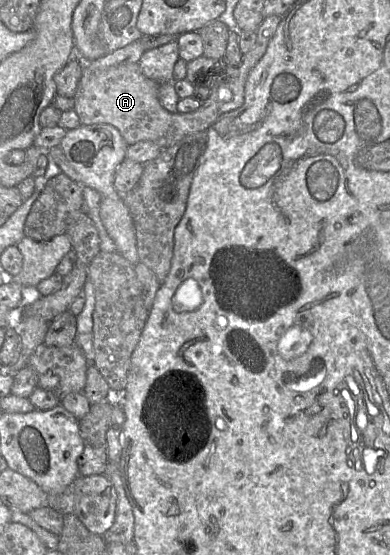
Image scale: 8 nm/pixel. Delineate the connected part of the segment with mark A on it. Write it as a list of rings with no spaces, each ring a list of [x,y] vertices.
[[[268,16],[263,19],[257,32],[254,47],[243,55],[239,74],[209,84],[210,96],[199,108],[189,113],[171,113],[159,100],[161,84],[148,78],[138,63],[114,65],[105,69],[84,66],[74,99],[74,110],[82,125],[111,124],[116,127],[130,146],[139,141],[151,141],[166,148],[185,136],[207,130],[221,115],[239,108],[244,102],[245,84],[252,68],[265,54],[271,38],[274,36],[282,16]]]

